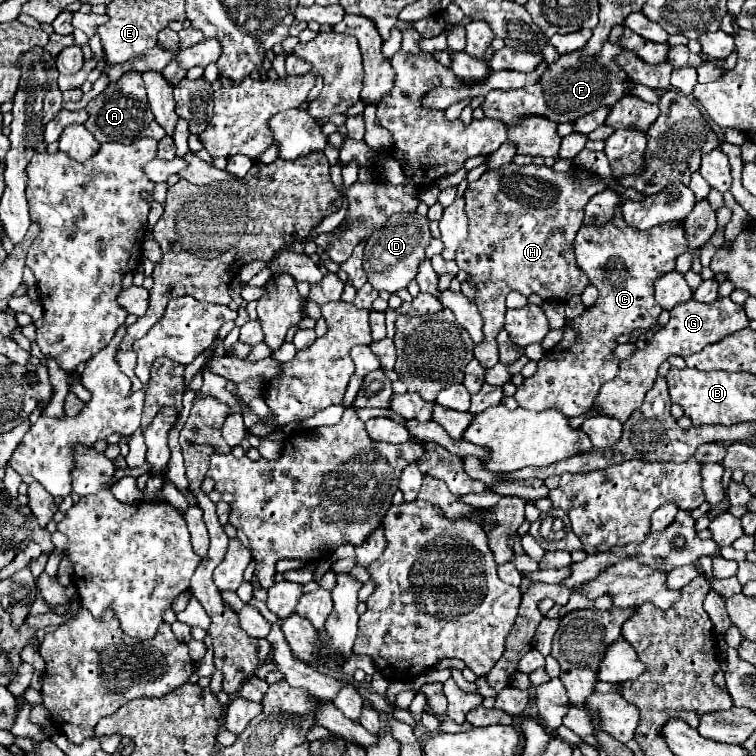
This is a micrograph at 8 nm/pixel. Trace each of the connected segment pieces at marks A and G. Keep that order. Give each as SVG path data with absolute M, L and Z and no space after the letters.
M134 71L126 73L120 81L110 83L94 101L88 103L86 111L90 113L90 117L84 125L100 143L108 143L108 141L130 143L142 135L142 129L146 129L146 125L154 121L152 111L148 107L142 75Z
M718 297L714 303L698 303L688 301L682 305L676 305L670 311L670 321L666 327L654 333L652 339L646 341L644 349L636 349L628 359L620 361L620 371L614 379L610 379L602 389L598 391L598 401L594 401L594 409L598 409L602 415L610 415L618 419L620 423L626 423L630 413L642 405L644 395L654 387L654 381L658 377L658 367L664 363L670 355L688 357L696 351L702 351L706 345L712 345L726 335L732 335L740 329L748 327L748 317L740 305L736 305L730 297Z

